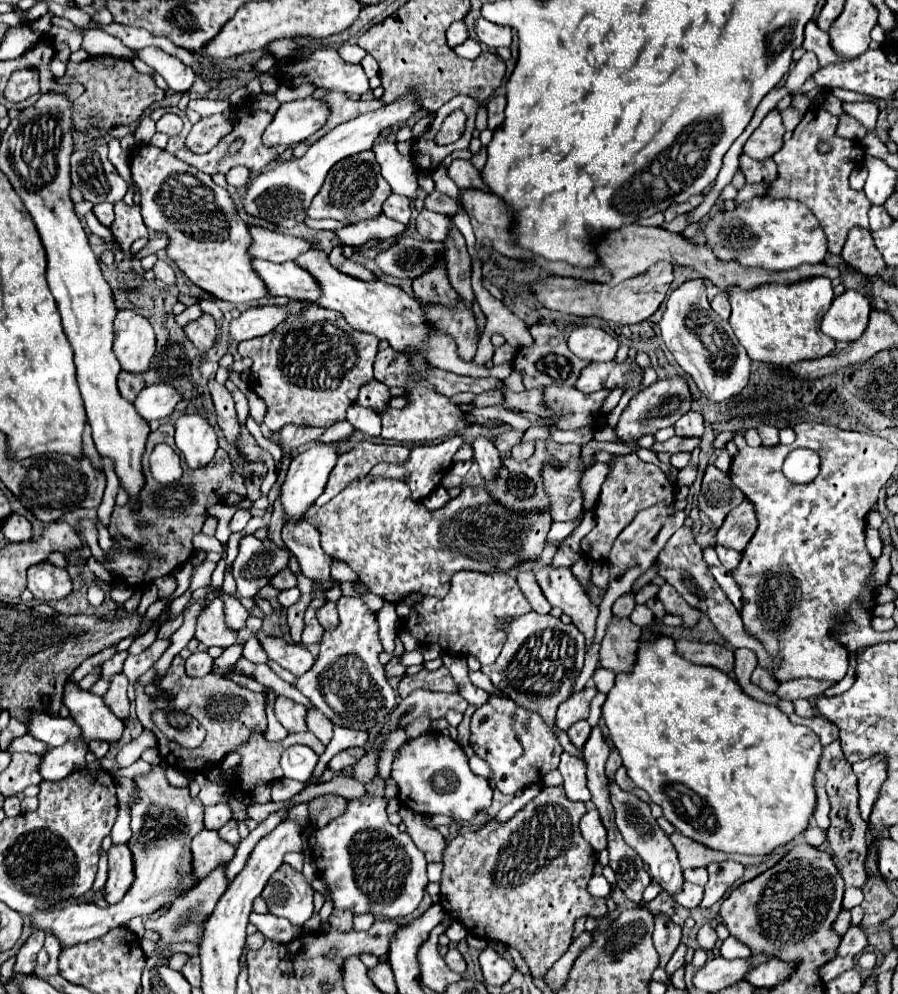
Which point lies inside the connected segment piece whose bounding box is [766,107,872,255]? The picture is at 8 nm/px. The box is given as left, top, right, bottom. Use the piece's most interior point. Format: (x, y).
(819, 180)

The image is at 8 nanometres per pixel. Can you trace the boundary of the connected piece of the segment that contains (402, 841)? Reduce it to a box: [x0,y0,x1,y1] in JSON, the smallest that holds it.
[314,795,428,919]

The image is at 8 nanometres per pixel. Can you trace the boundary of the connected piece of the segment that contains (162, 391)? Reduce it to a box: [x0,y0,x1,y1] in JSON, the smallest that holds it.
[134,383,180,421]

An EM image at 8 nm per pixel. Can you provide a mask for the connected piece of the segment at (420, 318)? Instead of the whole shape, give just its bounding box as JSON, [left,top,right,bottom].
[294,251,512,379]

